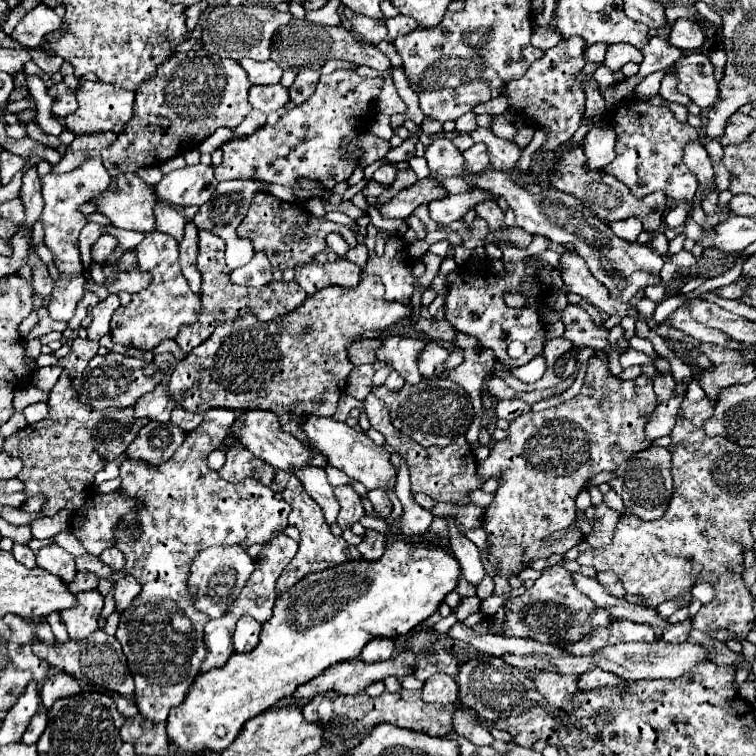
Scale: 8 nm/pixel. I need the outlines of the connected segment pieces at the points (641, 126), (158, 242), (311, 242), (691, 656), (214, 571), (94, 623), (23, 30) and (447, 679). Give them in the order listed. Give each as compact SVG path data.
M632 101L616 107L610 115L610 123L618 133L618 147L616 159L604 169L604 173L614 175L622 181L630 193L638 199L654 193L664 191L674 201L687 201L689 210L684 225L684 233L688 238L697 241L702 233L702 228L691 218L691 205L698 187L696 177L686 169L682 161L682 153L686 143L698 141L698 131L688 125L680 123L668 107L654 107L644 101Z
M146 233L144 241L136 247L138 263L144 271L152 273L152 283L146 291L132 297L128 307L120 307L112 317L112 341L120 345L134 345L138 349L154 349L164 339L174 339L182 325L196 321L200 295L194 295L178 265L178 243L164 233Z
M258 191L254 195L254 201L252 201L250 209L248 209L248 215L244 217L244 221L240 223L236 233L238 233L238 237L246 237L246 239L252 241L254 253L260 253L260 251L266 253L270 263L272 263L272 267L284 271L284 269L294 269L298 265L310 263L310 259L314 259L316 253L324 251L324 247L326 247L324 239L332 231L340 231L350 247L358 245L356 235L352 233L350 227L320 219L320 217L308 213L300 205L290 205L290 203L280 201L272 193Z
M662 639L652 641L652 643L618 643L612 647L604 647L596 653L584 655L584 657L558 657L552 659L552 663L556 665L558 673L572 673L572 675L580 675L582 671L600 667L602 671L614 673L622 679L628 681L636 681L636 679L676 679L678 675L684 675L686 671L690 671L694 665L706 661L708 657L708 649L702 649L698 645L692 643L666 643Z
M232 545L208 547L200 551L190 565L190 577L188 577L188 593L192 595L194 607L206 613L210 619L222 617L232 605L232 601L240 595L252 571L254 571L254 561L248 557L248 553L242 547L232 547Z
M98 589L78 593L76 607L70 607L60 613L62 623L68 629L70 639L84 639L98 629L98 615L104 607L104 597Z
M40 3L36 9L32 9L14 29L12 39L16 39L18 43L22 43L24 47L30 49L40 49L46 35L60 31L64 27L62 17L58 17L54 13L54 9L46 7L44 3Z
M442 673L432 675L422 689L424 703L446 705L446 703L454 703L456 699L458 699L458 687L450 675L442 675Z

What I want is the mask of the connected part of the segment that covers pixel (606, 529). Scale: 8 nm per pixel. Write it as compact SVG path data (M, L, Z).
M600 503L596 507L596 513L594 513L592 531L584 537L586 543L592 545L592 547L606 547L606 545L610 545L610 539L612 539L614 527L618 525L618 519L620 519L618 511L610 509L606 503Z

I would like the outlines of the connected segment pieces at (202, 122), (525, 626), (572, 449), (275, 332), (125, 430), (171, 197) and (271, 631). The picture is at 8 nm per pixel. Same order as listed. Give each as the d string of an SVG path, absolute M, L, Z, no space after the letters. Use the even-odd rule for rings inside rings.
M202 49L176 53L166 59L162 67L158 67L154 79L148 79L142 83L142 87L138 87L134 115L122 133L116 137L102 137L102 133L76 135L62 161L52 165L52 173L72 171L76 165L86 161L90 153L96 153L102 159L112 177L118 173L134 173L138 167L158 165L144 161L168 161L176 155L182 155L188 149L198 147L216 129L238 127L252 111L248 103L250 87L252 83L238 61L208 55Z
M556 563L556 567L550 567L542 573L536 583L526 589L522 597L508 599L506 601L506 635L508 637L528 637L536 639L540 643L550 643L550 639L560 639L564 643L574 643L574 639L582 639L590 627L602 627L610 623L610 613L596 607L590 597L580 593L570 579L570 571L562 567L562 563Z
M590 357L584 385L574 399L550 407L542 413L526 413L510 421L508 437L504 441L498 441L492 447L490 457L482 461L478 467L478 475L482 479L500 477L500 485L494 495L494 501L486 507L482 529L488 533L486 545L488 551L498 559L502 577L510 579L518 575L522 569L530 567L532 561L540 557L548 557L552 553L566 553L568 549L582 543L582 533L578 529L572 529L576 519L578 491L594 475L602 471L614 471L614 467L618 467L622 461L650 447L652 439L644 435L644 425L646 425L646 417L656 409L656 405L658 399L652 389L652 379L648 379L644 373L638 375L636 379L622 381L610 375L608 361ZM564 529L570 529L570 539L558 539L554 543L546 543L546 537Z
M364 277L354 289L326 287L310 295L302 305L306 305L306 311L292 311L272 321L258 321L252 313L220 321L214 333L176 365L168 389L180 407L200 415L216 407L226 407L236 413L268 409L278 415L282 427L288 427L284 429L286 433L310 449L310 463L314 467L326 467L328 459L310 445L300 427L302 419L310 415L334 415L346 387L346 377L354 367L346 355L352 337L372 329L384 331L398 323L398 319L410 317L412 307L386 301L378 277ZM292 415L298 415L298 419L292 421Z
M66 373L56 381L48 407L50 413L46 419L10 435L4 441L4 449L24 461L24 469L18 473L18 479L24 481L26 495L40 493L48 497L42 513L52 517L64 509L68 499L92 485L92 477L104 467L104 461L116 461L124 455L132 439L138 435L138 429L142 429L150 419L136 419L132 407L98 411L88 405L80 405Z
M198 163L194 167L182 167L164 175L156 185L156 195L176 207L200 207L214 195L216 185L218 181L214 179L214 167Z
M394 541L386 545L384 555L376 561L358 559L328 567L324 571L308 573L288 591L278 593L274 615L262 625L260 643L250 653L232 653L224 667L210 669L194 679L184 701L170 709L166 723L168 741L190 753L200 753L204 749L216 753L224 751L244 729L244 723L248 719L264 713L276 701L292 695L298 685L308 683L334 663L356 659L370 639L396 639L400 635L406 635L412 627L416 627L430 615L434 615L444 597L458 585L460 575L460 563L452 553L434 543L422 541Z

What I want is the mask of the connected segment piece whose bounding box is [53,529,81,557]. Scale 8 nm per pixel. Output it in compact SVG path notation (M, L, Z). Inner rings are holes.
M66 529L60 532L58 535L53 537L53 542L65 549L74 557L81 555L80 542L76 541L77 539L70 529Z

